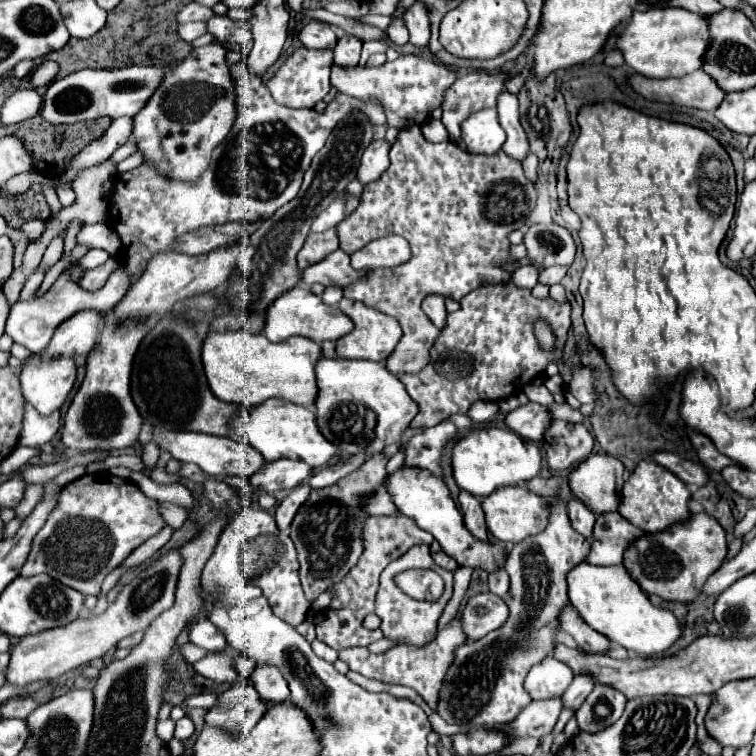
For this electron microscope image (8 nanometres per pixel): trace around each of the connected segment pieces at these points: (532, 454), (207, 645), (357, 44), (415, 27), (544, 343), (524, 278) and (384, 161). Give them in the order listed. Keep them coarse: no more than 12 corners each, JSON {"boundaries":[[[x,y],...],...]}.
{"boundaries":[[[480,427],[452,449],[460,489],[486,497],[542,469],[542,449]],[[208,619],[190,623],[188,637],[206,651],[224,651],[226,637]],[[354,35],[338,39],[334,65],[358,65],[362,41]],[[422,1],[404,15],[410,43],[424,47],[430,41],[428,7]],[[536,321],[534,335],[542,351],[556,351],[556,335],[546,321]],[[524,265],[512,273],[510,283],[532,289],[538,283],[538,269]],[[370,143],[356,179],[372,183],[388,167],[390,143]]]}

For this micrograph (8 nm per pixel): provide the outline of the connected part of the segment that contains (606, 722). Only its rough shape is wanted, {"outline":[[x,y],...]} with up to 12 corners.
{"outline":[[594,687],[576,711],[580,731],[594,733],[618,721],[626,697]]}

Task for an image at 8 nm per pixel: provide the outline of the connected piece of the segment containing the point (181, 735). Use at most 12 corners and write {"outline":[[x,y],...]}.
{"outline":[[190,717],[176,723],[174,737],[186,741],[194,733]]}

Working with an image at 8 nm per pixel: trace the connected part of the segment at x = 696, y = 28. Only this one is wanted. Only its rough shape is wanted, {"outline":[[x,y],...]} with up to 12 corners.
{"outline":[[634,11],[626,65],[654,79],[702,69],[708,15]]}

